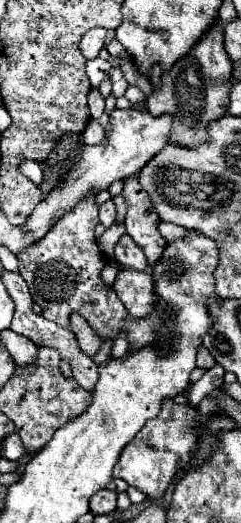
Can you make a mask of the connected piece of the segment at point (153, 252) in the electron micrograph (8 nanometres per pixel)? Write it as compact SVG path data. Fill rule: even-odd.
M137 177L123 179L123 197L127 203L127 215L125 215L125 231L131 235L131 239L143 249L149 265L155 265L155 261L161 257L165 239L157 231L159 215L153 211L153 205L149 201L149 195L141 191L141 185Z

